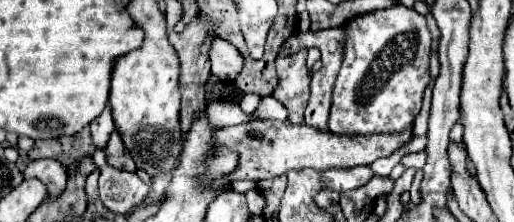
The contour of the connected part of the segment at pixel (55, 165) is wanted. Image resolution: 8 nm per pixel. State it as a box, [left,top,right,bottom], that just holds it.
[24,159,68,199]

